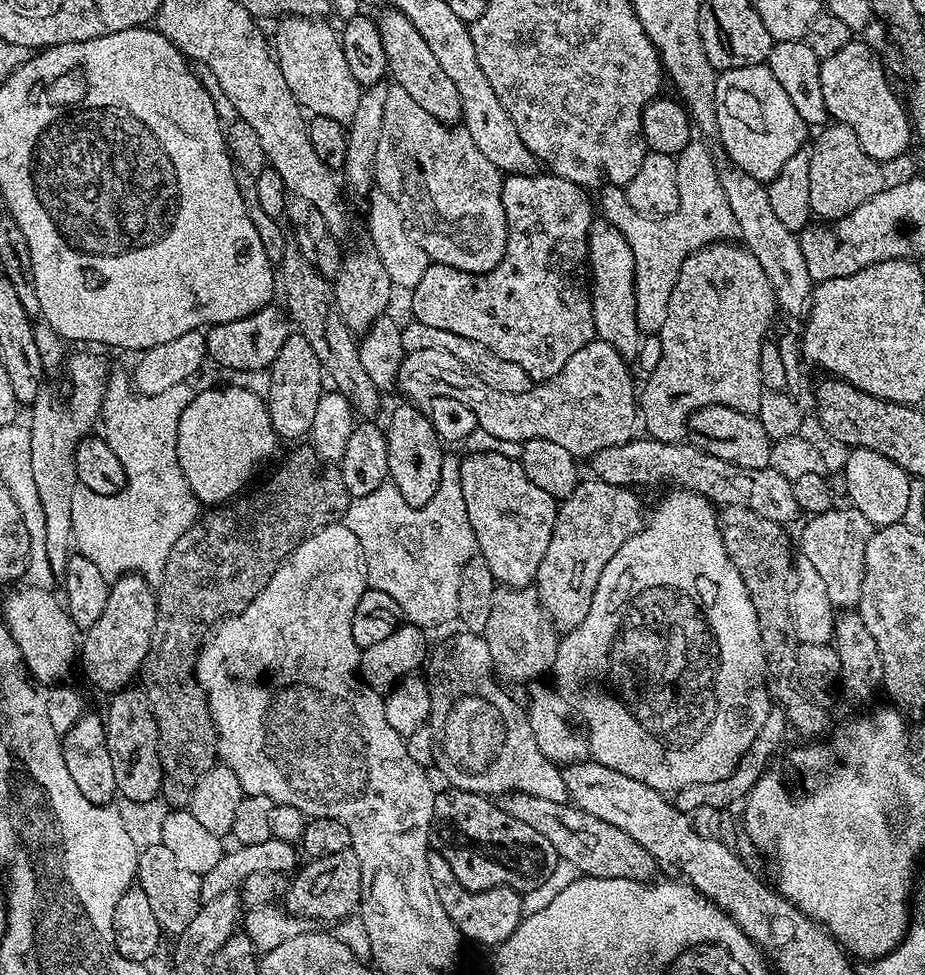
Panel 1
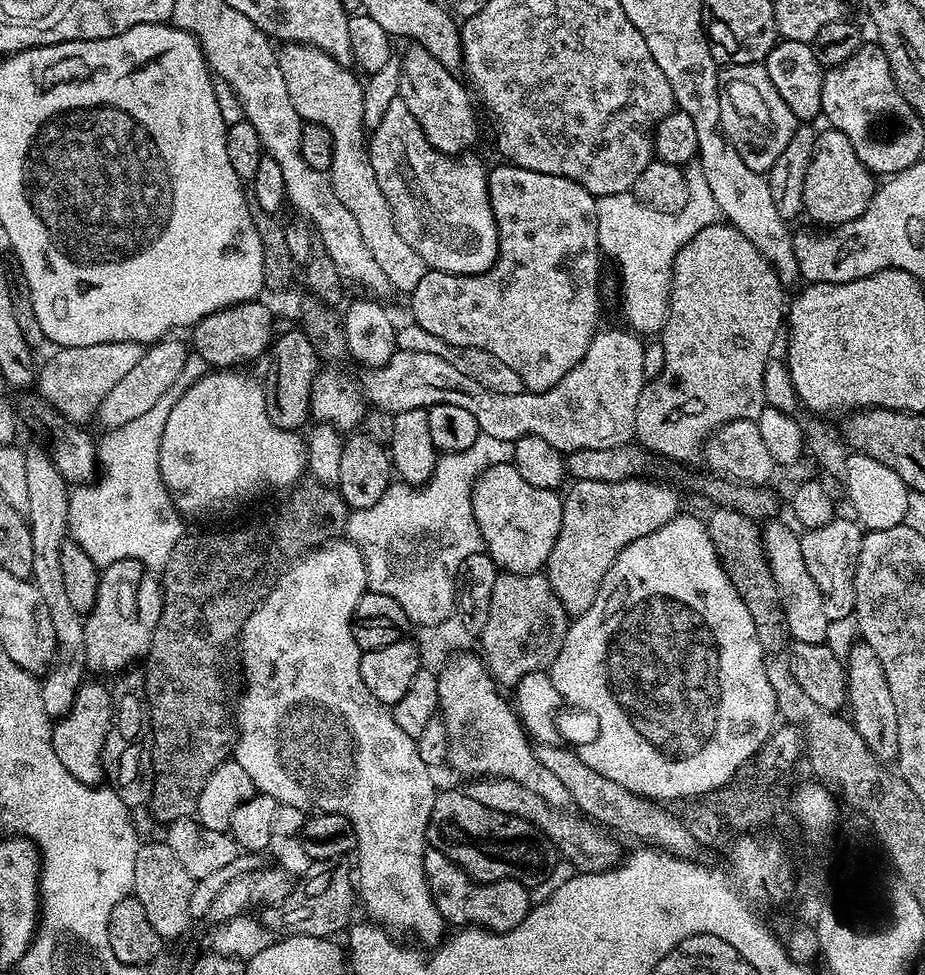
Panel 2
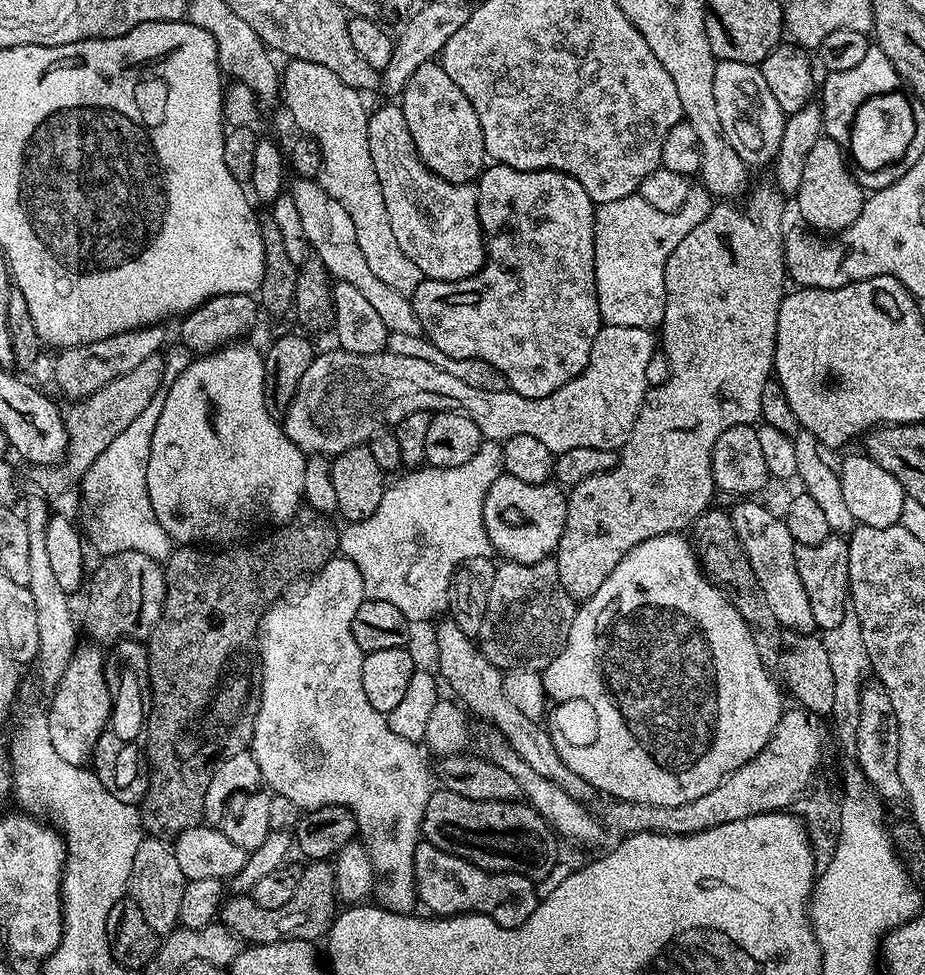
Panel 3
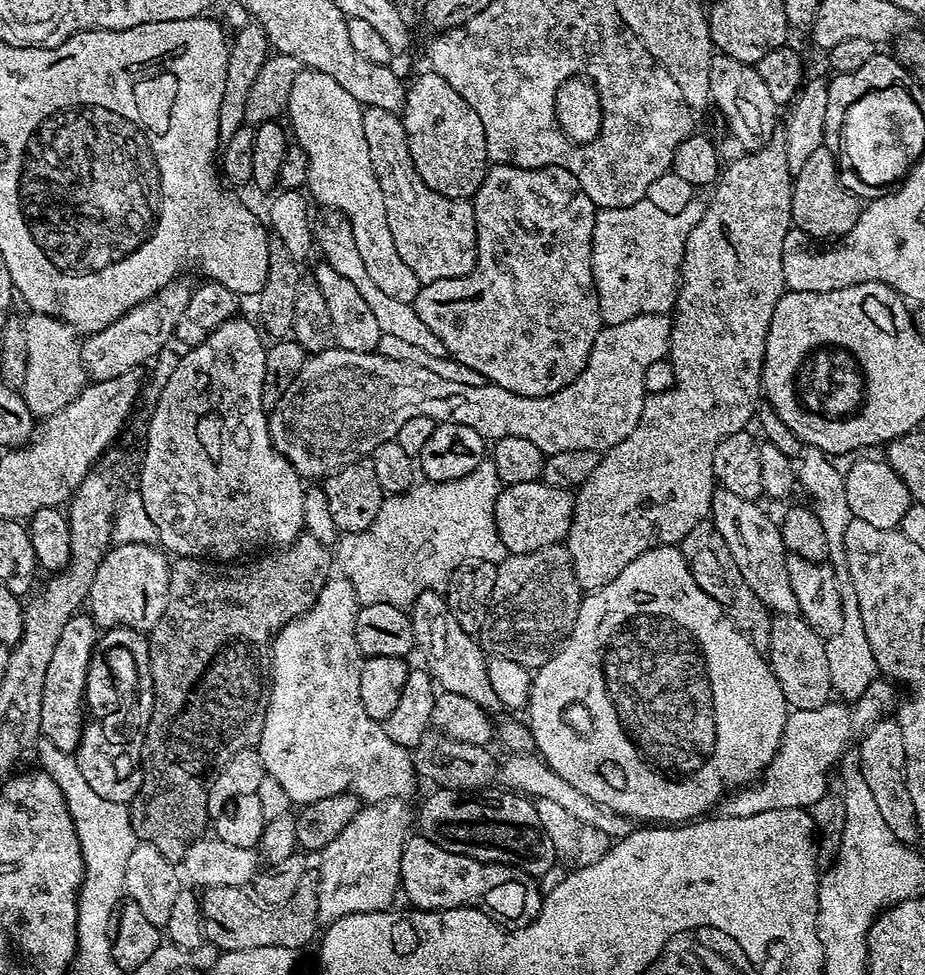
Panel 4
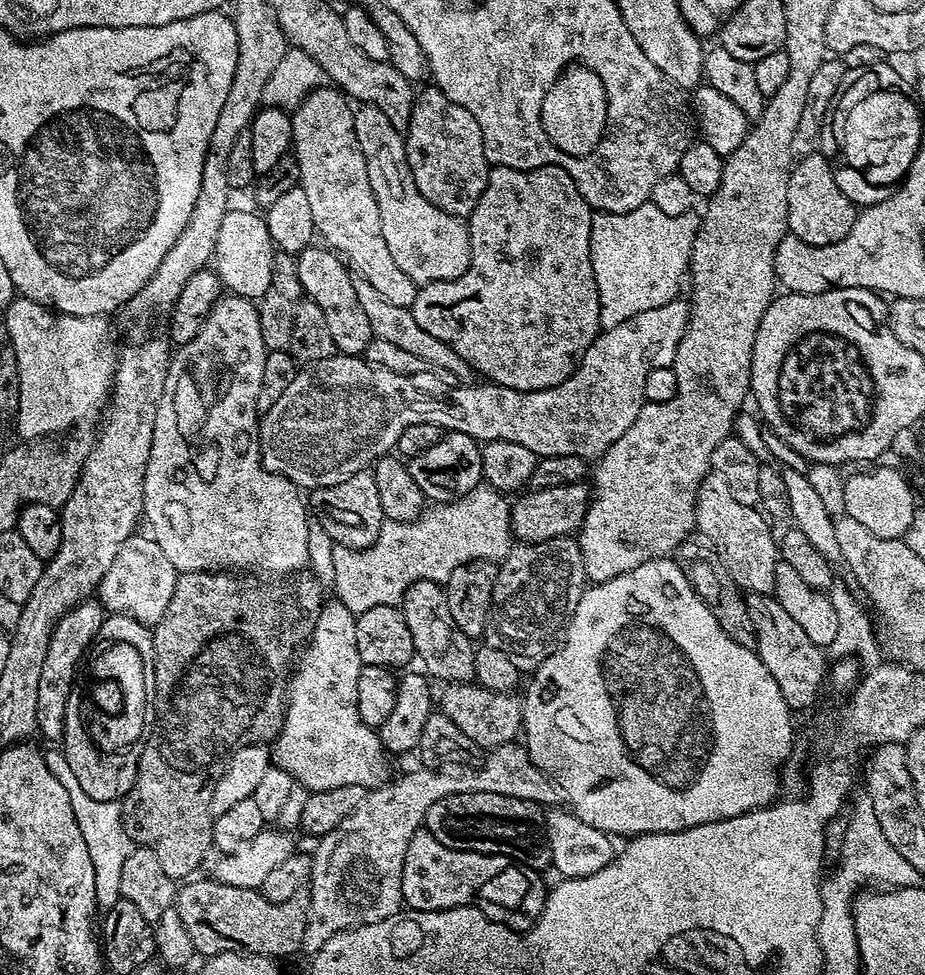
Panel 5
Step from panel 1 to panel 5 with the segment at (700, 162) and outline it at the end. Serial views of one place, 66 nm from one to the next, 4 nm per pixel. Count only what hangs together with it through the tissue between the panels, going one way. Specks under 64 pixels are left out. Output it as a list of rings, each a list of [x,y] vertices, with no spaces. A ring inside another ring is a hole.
[[[643,204],[629,212],[596,212],[592,217],[590,230],[590,259],[594,266],[594,282],[598,286],[600,299],[601,329],[613,328],[642,310],[654,310],[666,306],[666,302],[677,299],[680,283],[685,283],[686,273],[692,263],[692,247],[701,217],[695,211],[681,216],[662,214],[658,206]]]

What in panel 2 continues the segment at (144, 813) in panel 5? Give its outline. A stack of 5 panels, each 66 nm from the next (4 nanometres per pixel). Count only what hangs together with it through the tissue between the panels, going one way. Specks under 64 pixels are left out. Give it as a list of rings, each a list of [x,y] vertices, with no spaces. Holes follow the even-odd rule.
[[[304,482],[299,486],[291,489],[287,493],[284,505],[273,514],[269,520],[260,520],[257,524],[244,524],[241,528],[228,528],[225,532],[204,532],[201,536],[191,536],[185,534],[177,540],[174,550],[170,550],[170,562],[166,562],[166,566],[162,569],[162,591],[164,593],[164,605],[162,606],[162,614],[158,618],[158,626],[154,626],[154,634],[150,642],[150,650],[146,659],[143,661],[142,675],[144,677],[144,695],[146,701],[146,720],[150,725],[152,723],[152,748],[150,744],[150,756],[152,752],[152,797],[147,802],[151,816],[154,821],[161,825],[167,826],[173,824],[176,820],[183,820],[191,817],[196,810],[196,799],[198,794],[202,794],[202,786],[206,786],[206,778],[210,778],[210,774],[217,766],[226,759],[229,759],[234,744],[234,724],[230,719],[225,708],[216,704],[216,699],[220,696],[220,655],[224,652],[224,647],[228,643],[235,641],[240,635],[240,631],[244,628],[246,618],[250,618],[250,614],[256,607],[263,602],[269,590],[275,586],[280,575],[287,570],[292,564],[295,564],[305,552],[311,552],[313,548],[320,547],[321,544],[327,544],[330,540],[335,540],[347,529],[349,506],[344,499],[340,497],[336,488],[326,488],[322,484],[315,482]]]

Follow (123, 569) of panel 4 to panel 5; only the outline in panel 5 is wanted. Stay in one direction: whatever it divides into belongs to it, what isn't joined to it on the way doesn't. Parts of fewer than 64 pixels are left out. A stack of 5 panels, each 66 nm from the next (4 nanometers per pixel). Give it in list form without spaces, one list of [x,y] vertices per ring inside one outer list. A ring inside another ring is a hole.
[[[133,534],[122,542],[121,549],[114,557],[109,570],[102,576],[98,589],[98,599],[105,613],[129,616],[138,622],[155,626],[166,614],[170,598],[174,598],[174,586],[178,573],[174,562],[166,558],[166,553],[151,535]]]

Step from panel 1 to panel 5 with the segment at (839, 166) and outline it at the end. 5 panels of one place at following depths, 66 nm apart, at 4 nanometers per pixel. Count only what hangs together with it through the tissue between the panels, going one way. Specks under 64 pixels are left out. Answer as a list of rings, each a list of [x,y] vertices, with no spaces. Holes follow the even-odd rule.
[[[814,151],[793,163],[788,191],[788,231],[815,248],[846,238],[858,215],[857,205],[852,204],[850,198],[838,190],[838,182],[834,182],[831,159],[820,155]]]

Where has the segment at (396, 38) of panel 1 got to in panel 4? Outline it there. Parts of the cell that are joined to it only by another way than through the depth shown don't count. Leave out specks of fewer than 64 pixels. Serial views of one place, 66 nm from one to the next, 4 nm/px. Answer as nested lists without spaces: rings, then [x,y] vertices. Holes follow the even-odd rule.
[[[425,70],[413,84],[407,85],[404,94],[404,110],[402,113],[406,138],[410,146],[410,158],[426,186],[438,194],[451,200],[468,200],[475,197],[476,191],[482,186],[486,178],[490,161],[486,150],[486,130],[482,130],[482,121],[478,114],[470,110],[470,102],[446,82],[438,73]]]

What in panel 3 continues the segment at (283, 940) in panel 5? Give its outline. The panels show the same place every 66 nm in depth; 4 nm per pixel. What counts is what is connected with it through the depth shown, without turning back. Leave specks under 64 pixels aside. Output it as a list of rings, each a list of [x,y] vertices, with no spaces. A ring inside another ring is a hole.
[[[312,862],[301,871],[298,890],[294,890],[294,898],[286,902],[279,910],[266,910],[254,903],[251,895],[233,895],[223,901],[218,913],[222,923],[249,945],[273,944],[279,940],[306,940],[316,942],[323,937],[332,921],[338,915],[338,897],[336,894],[336,874],[333,865],[328,862]]]

